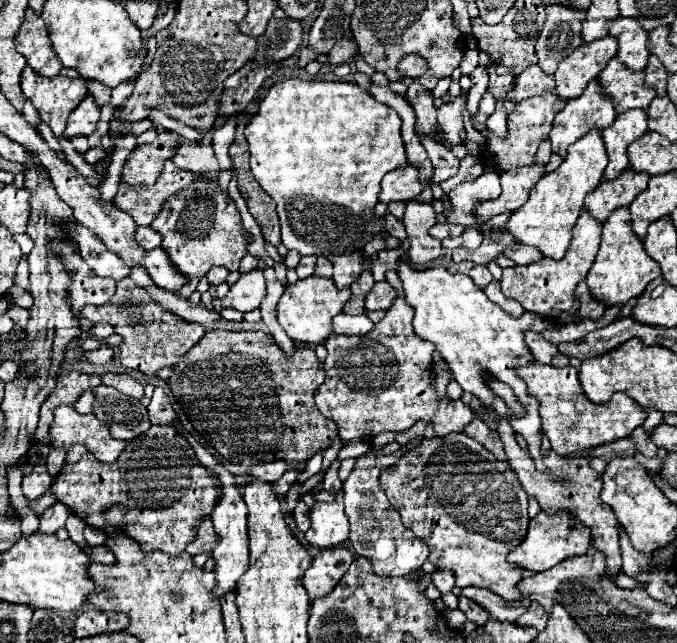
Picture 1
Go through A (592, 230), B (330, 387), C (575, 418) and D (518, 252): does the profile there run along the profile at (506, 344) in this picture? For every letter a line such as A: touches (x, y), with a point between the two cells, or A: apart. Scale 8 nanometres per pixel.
A: touches (541, 315)
B: touches (413, 312)
C: touches (530, 393)
D: apart

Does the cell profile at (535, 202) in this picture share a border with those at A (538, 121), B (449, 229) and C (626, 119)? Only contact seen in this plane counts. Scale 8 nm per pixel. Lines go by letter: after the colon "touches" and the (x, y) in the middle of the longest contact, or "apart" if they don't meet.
A: apart
B: apart
C: touches (606, 154)

